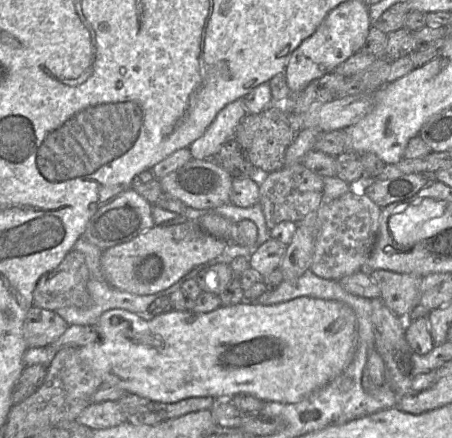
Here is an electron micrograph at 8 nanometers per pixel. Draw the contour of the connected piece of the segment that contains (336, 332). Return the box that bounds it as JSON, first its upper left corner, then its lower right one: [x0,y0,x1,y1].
[80,296,357,403]

